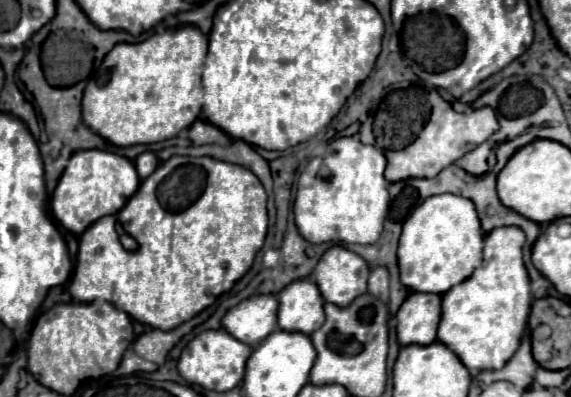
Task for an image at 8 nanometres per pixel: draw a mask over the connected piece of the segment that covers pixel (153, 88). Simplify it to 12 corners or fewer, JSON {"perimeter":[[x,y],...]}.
{"perimeter":[[198,27],[114,45],[84,123],[118,147],[202,109]]}

